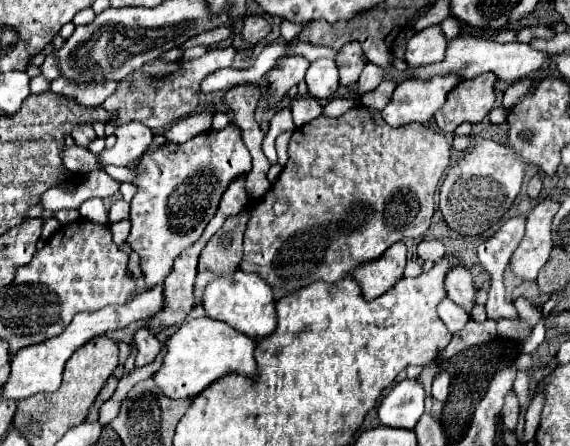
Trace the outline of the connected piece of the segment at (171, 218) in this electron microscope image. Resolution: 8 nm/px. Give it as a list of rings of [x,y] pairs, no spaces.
[[[231,122],[223,130],[217,130],[217,132],[207,130],[203,134],[197,134],[185,144],[165,142],[161,148],[153,150],[151,154],[145,154],[137,168],[105,166],[101,170],[105,170],[107,174],[119,182],[137,184],[137,188],[139,188],[137,194],[131,200],[131,234],[129,234],[127,242],[131,244],[131,248],[135,252],[141,254],[143,278],[145,278],[147,286],[153,288],[169,276],[169,270],[173,268],[173,260],[177,258],[177,254],[181,254],[181,250],[189,248],[193,242],[199,240],[199,236],[203,234],[207,222],[217,212],[221,196],[229,188],[229,184],[233,180],[237,180],[239,176],[249,174],[251,154],[243,144],[241,128]]]

